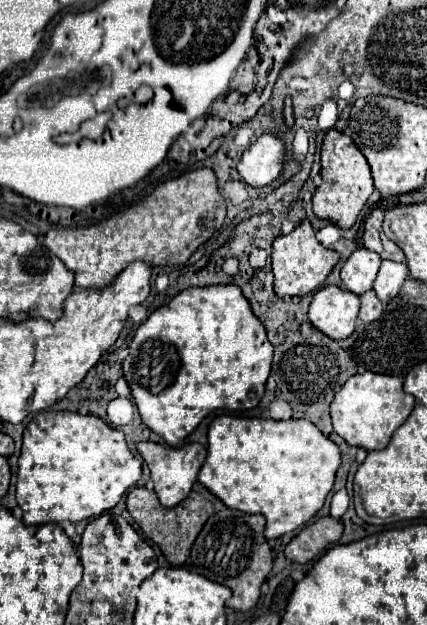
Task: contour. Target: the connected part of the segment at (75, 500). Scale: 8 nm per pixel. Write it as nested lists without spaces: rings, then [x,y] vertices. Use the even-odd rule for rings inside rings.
[[[46,410],[46,412],[40,412],[36,414],[26,430],[24,430],[24,444],[22,444],[22,452],[20,452],[20,458],[18,458],[18,482],[16,482],[16,500],[18,500],[18,506],[24,510],[24,524],[32,524],[32,526],[40,526],[40,524],[48,524],[48,522],[54,522],[54,524],[60,524],[64,520],[68,522],[80,522],[80,520],[88,520],[88,518],[96,518],[100,516],[102,512],[114,508],[118,504],[118,500],[122,498],[122,494],[132,488],[142,476],[142,462],[136,460],[136,456],[130,452],[128,444],[126,444],[126,438],[124,438],[124,432],[118,430],[118,428],[112,428],[108,426],[102,418],[94,416],[94,414],[78,414],[78,412],[56,412],[56,410]]]

